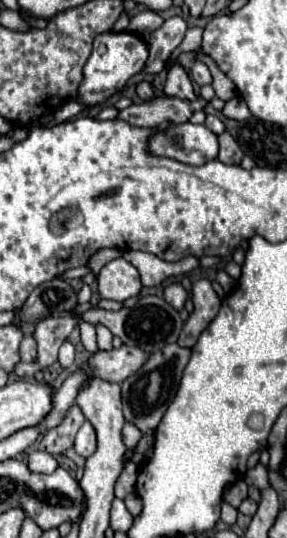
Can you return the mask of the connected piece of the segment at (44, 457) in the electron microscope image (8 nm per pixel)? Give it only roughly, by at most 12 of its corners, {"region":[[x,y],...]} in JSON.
{"region":[[42,450],[30,452],[28,468],[50,474],[58,468],[54,456]]}

